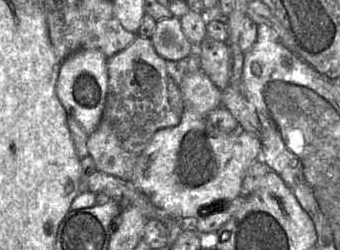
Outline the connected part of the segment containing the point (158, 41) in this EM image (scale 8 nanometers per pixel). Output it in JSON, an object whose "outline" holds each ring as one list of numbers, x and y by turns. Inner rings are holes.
{"outline":[[176,17,157,21,150,39,157,54,166,61,188,58,194,48]]}

